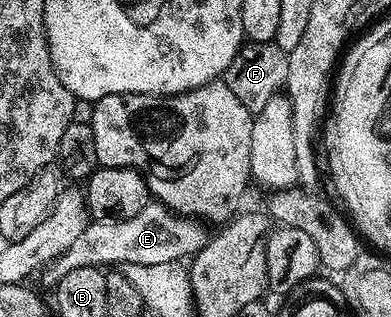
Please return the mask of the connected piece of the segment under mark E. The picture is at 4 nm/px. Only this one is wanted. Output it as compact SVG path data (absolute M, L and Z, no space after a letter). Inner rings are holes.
M148 202L141 214L133 214L133 218L124 220L91 220L81 230L73 246L62 252L45 268L41 277L47 286L54 286L69 270L82 268L103 268L104 266L157 266L157 262L182 261L194 257L208 242L208 233L203 233L204 225L194 219L180 216L165 207L162 202Z

